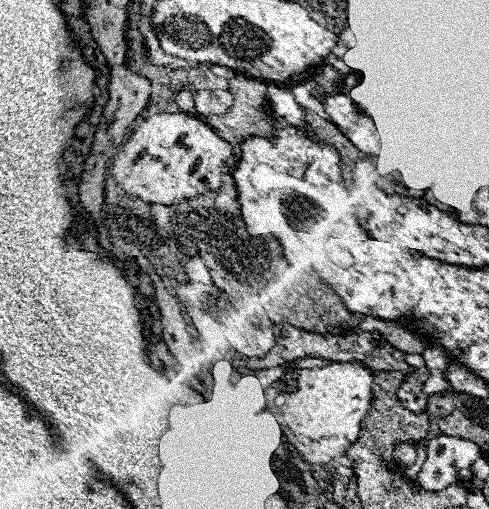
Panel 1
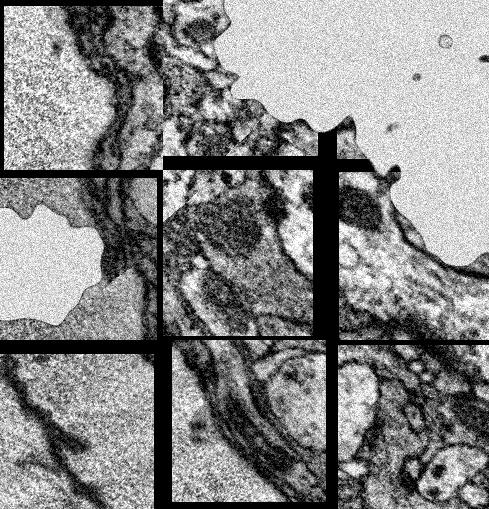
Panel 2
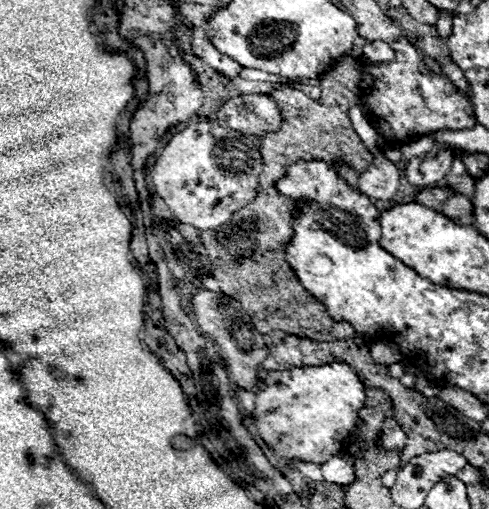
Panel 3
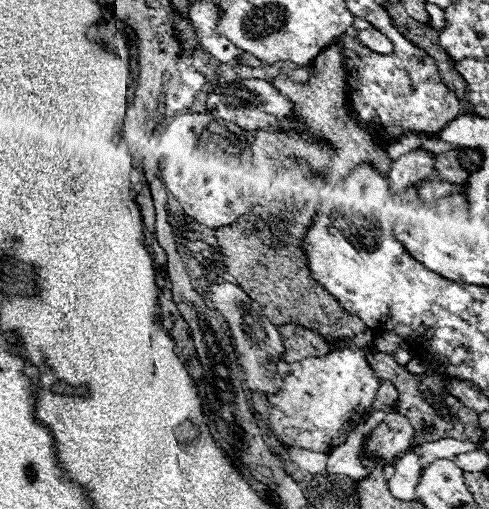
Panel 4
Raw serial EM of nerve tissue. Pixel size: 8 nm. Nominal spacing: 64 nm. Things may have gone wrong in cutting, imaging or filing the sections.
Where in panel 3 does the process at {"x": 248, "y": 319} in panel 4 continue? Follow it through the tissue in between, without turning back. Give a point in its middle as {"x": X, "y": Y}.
{"x": 243, "y": 348}

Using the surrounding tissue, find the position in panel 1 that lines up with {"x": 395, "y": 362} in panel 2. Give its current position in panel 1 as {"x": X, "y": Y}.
{"x": 396, "y": 358}

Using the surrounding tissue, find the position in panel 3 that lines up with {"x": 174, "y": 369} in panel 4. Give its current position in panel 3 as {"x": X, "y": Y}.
{"x": 169, "y": 385}

